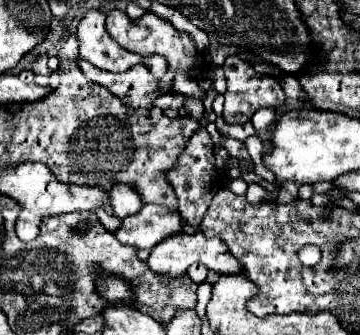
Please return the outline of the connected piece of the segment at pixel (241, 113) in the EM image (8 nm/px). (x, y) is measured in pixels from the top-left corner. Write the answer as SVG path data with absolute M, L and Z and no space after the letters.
M229 58L229 60L225 60L223 70L227 74L227 90L224 94L225 102L222 117L227 123L245 124L263 106L283 108L283 104L285 104L285 92L283 92L283 88L279 86L279 82L275 78L257 74L253 70L253 66L249 62L243 62L241 58Z

